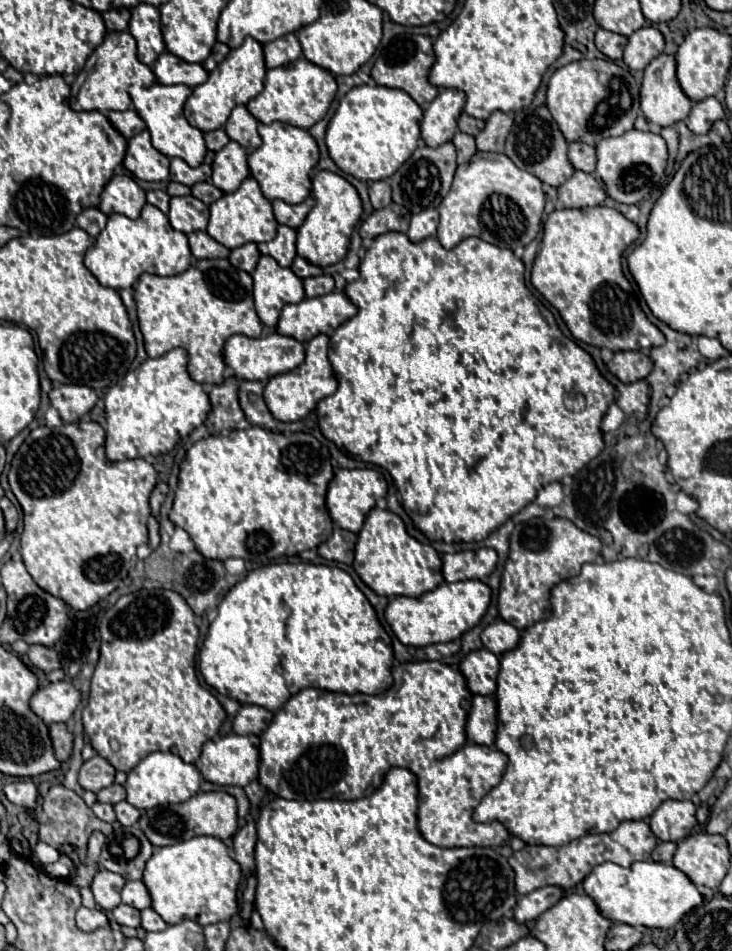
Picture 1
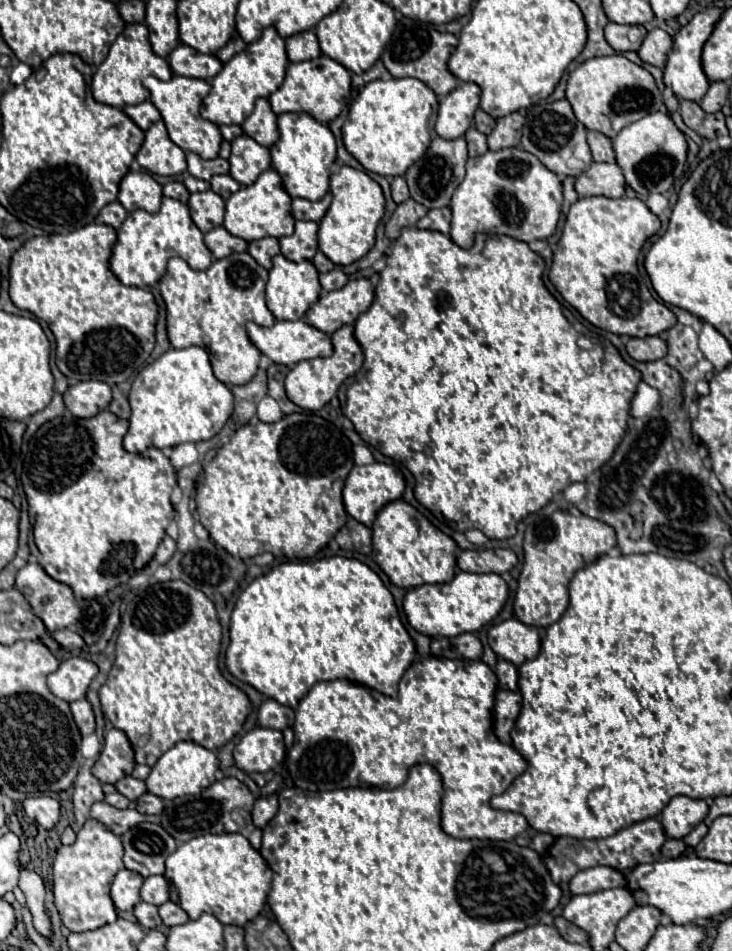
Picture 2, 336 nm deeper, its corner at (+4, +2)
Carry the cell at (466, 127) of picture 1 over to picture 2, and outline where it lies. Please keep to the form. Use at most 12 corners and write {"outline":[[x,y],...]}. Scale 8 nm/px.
{"outline":[[476,110],[474,126],[482,134],[490,134],[496,120],[482,110]]}

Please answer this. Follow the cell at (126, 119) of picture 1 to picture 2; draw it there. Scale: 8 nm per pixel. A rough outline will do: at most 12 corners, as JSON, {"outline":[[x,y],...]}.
{"outline":[[150,100],[126,106],[142,130],[162,118]]}

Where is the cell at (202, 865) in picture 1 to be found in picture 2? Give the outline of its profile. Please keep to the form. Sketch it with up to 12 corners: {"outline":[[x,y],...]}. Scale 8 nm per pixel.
{"outline":[[204,834],[166,860],[170,900],[246,926],[272,868],[246,836]]}

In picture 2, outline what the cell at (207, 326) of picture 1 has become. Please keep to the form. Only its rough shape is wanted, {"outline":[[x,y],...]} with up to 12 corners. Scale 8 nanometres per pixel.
{"outline":[[248,252],[160,280],[170,344],[208,348],[218,380],[248,384],[272,326],[268,270]]}

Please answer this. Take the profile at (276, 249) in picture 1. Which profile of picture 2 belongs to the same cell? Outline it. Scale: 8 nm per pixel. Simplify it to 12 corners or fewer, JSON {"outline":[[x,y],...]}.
{"outline":[[298,220],[294,234],[280,238],[292,262],[318,252],[318,222]]}

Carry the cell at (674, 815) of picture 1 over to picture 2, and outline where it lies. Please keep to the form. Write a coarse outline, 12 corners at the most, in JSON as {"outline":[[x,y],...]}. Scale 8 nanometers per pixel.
{"outline":[[674,796],[660,814],[668,838],[684,838],[708,814],[704,800]]}

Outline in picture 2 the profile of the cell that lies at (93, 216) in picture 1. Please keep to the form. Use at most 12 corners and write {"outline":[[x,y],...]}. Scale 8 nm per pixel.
{"outline":[[120,202],[102,208],[98,220],[118,228],[128,212]]}

